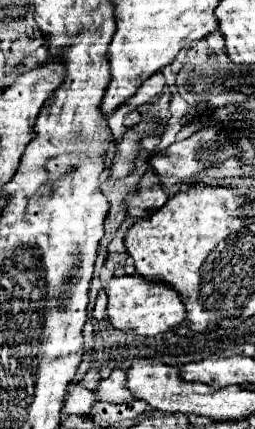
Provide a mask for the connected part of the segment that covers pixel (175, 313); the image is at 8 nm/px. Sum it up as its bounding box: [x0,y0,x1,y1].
[106,274,186,336]

